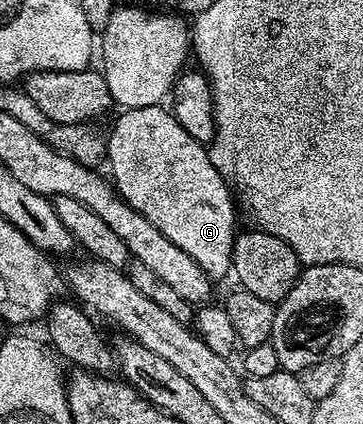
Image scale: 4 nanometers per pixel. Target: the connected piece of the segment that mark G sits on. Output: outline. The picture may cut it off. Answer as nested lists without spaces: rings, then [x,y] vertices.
[[[162,104],[127,108],[117,114],[118,121],[108,132],[106,155],[109,175],[118,195],[144,214],[144,218],[148,218],[148,222],[164,234],[164,238],[176,242],[176,246],[180,246],[180,250],[184,250],[184,254],[188,254],[188,258],[192,258],[192,262],[196,262],[196,266],[200,266],[211,281],[218,282],[221,276],[229,277],[234,262],[236,200],[227,177],[214,163],[211,153],[202,149],[205,148],[203,141],[192,138],[192,134],[180,126],[173,111]]]

